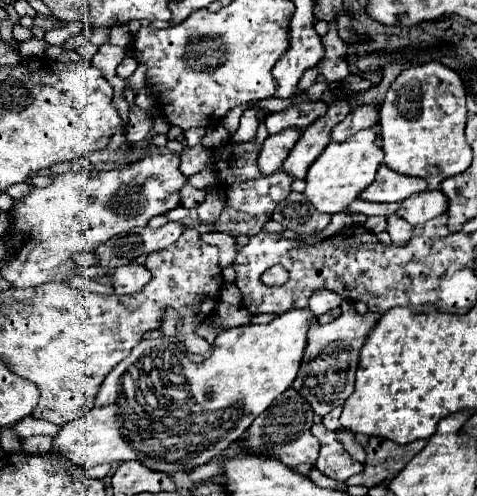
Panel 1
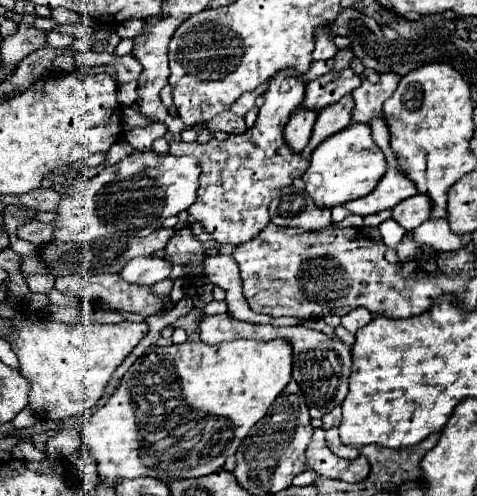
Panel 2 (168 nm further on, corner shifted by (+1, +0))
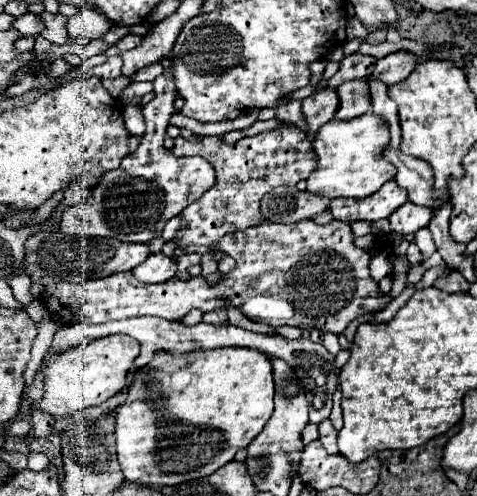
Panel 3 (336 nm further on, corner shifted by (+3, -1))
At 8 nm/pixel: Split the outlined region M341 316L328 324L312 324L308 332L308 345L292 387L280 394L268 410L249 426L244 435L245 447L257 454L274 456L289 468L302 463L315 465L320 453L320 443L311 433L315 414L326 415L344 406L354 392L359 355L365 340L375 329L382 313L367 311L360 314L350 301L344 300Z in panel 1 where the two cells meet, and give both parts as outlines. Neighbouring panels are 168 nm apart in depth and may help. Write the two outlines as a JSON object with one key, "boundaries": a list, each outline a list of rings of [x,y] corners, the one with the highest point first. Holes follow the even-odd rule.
{"boundaries":[[[[344,300],[341,316],[328,324],[312,324],[308,332],[308,345],[292,388],[307,399],[314,414],[326,415],[335,408],[344,406],[345,400],[354,392],[359,355],[365,340],[375,329],[382,313],[367,311],[360,314],[350,301]]],[[[290,387],[249,426],[244,435],[245,447],[257,454],[277,457],[289,468],[295,469],[304,462],[315,465],[320,453],[320,443],[311,433],[314,416],[314,410],[311,409],[307,399]]]]}

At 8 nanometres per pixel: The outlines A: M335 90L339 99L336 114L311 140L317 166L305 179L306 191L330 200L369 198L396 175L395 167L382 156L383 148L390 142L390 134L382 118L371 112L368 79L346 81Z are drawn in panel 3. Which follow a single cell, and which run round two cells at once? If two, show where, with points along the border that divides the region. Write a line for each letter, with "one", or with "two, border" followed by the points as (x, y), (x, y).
A: two, border (370, 112), (347, 120), (332, 118)

